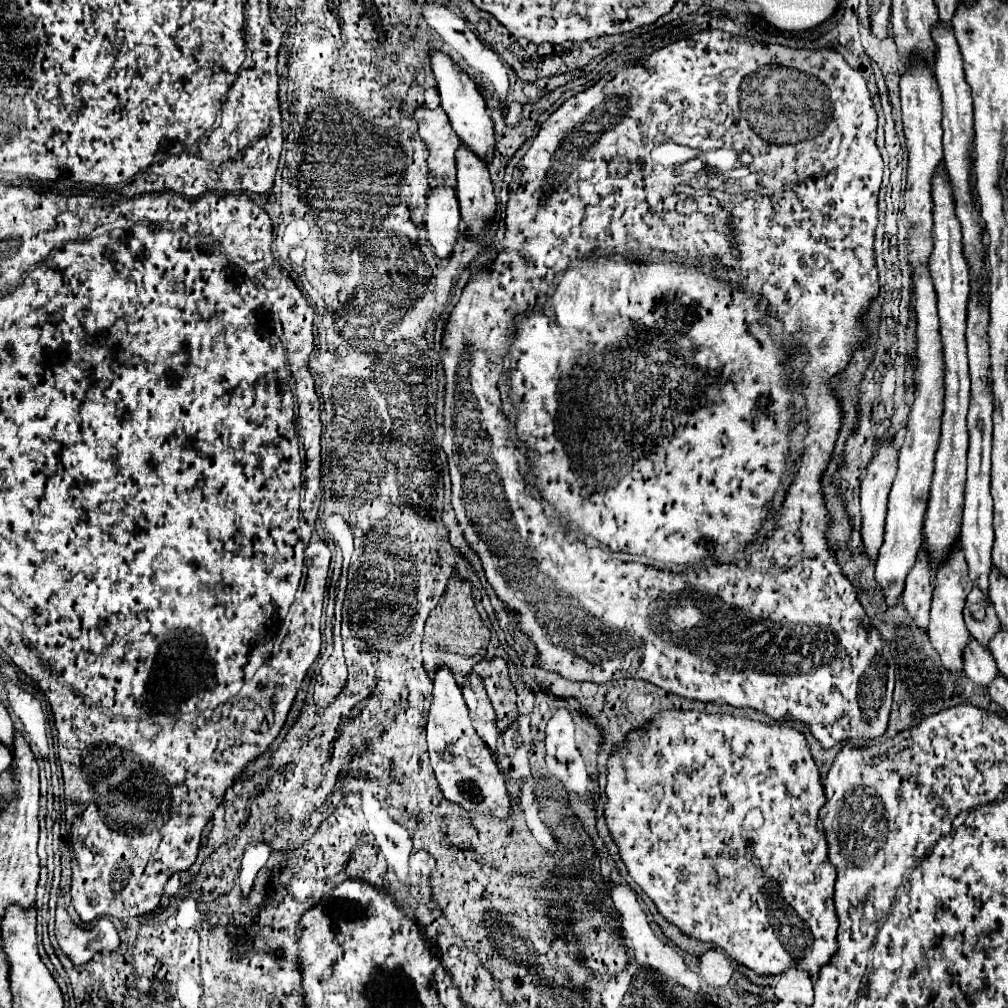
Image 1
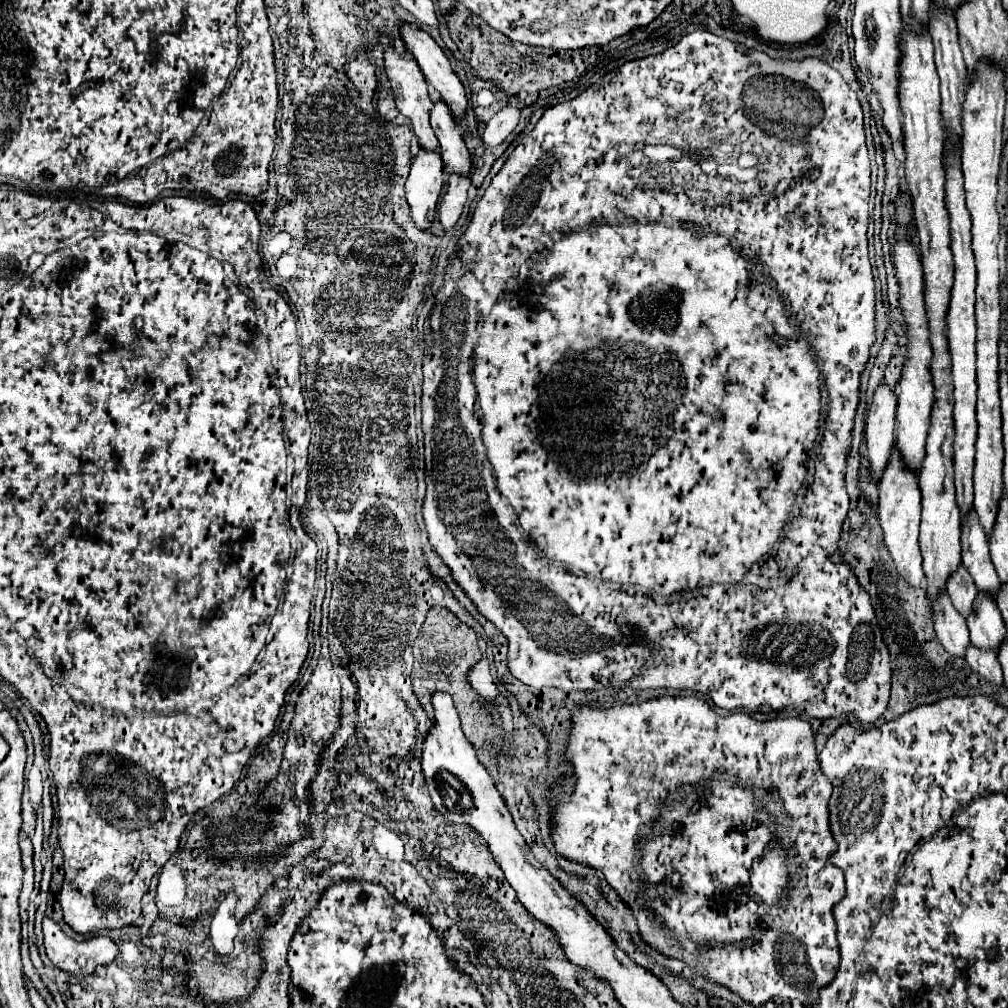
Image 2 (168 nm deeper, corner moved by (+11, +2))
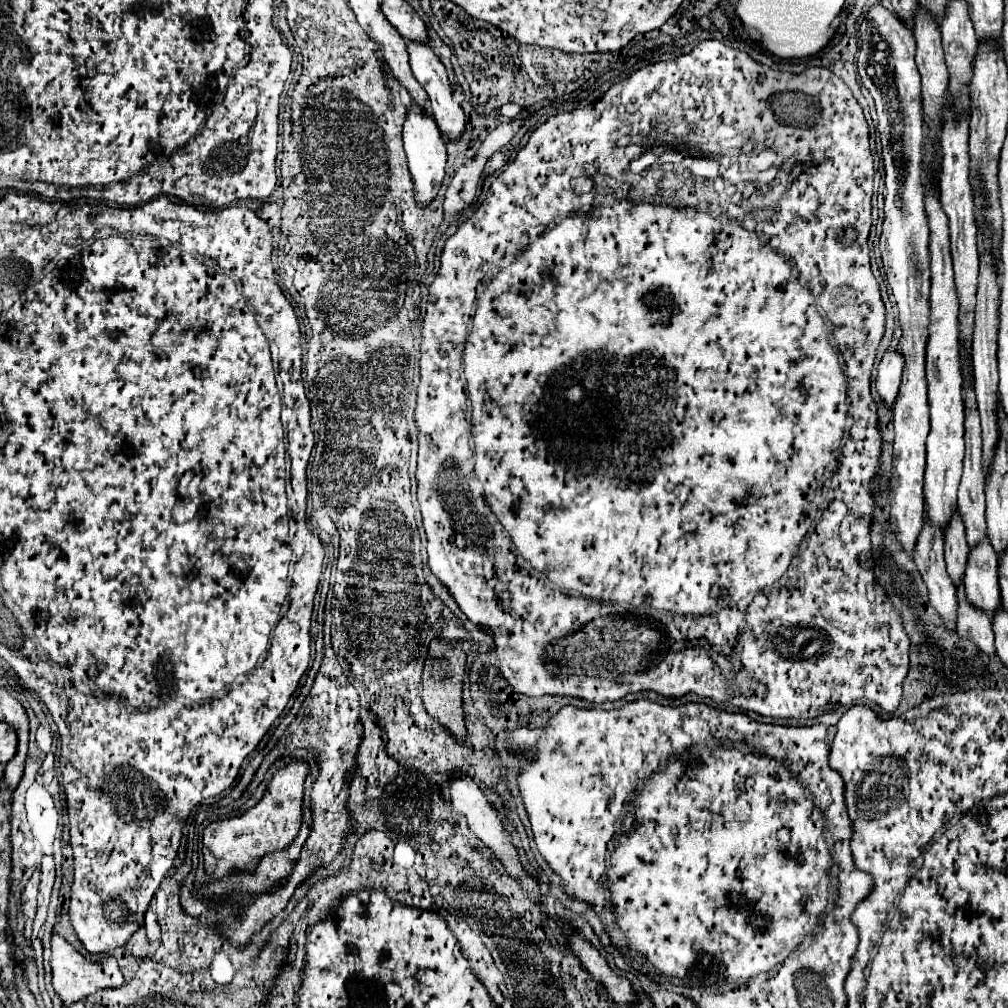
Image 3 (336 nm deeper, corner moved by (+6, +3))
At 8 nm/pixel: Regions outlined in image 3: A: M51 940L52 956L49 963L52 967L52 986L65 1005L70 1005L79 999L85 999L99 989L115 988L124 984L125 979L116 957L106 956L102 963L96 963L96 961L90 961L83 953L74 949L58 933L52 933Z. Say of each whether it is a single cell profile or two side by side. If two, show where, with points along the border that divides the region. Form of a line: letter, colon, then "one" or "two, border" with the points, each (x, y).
A: one

